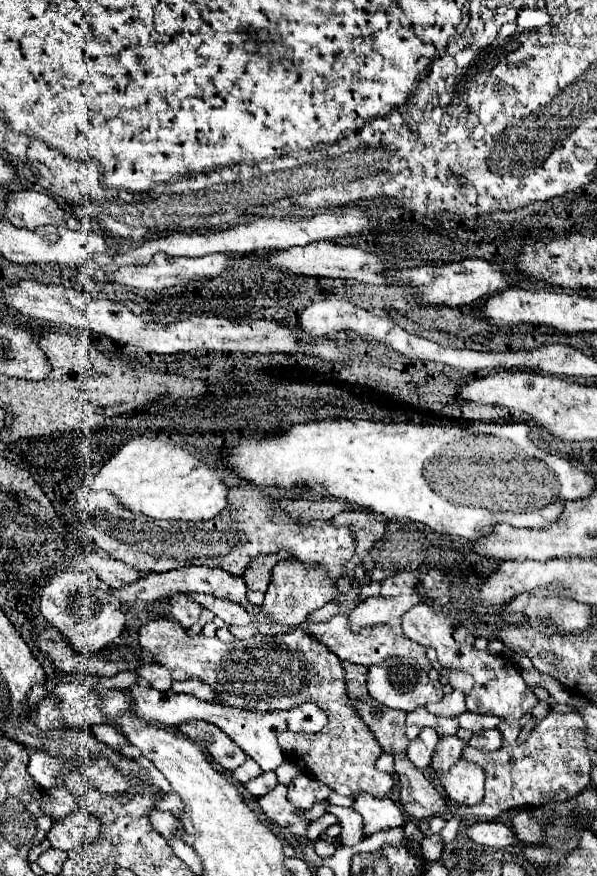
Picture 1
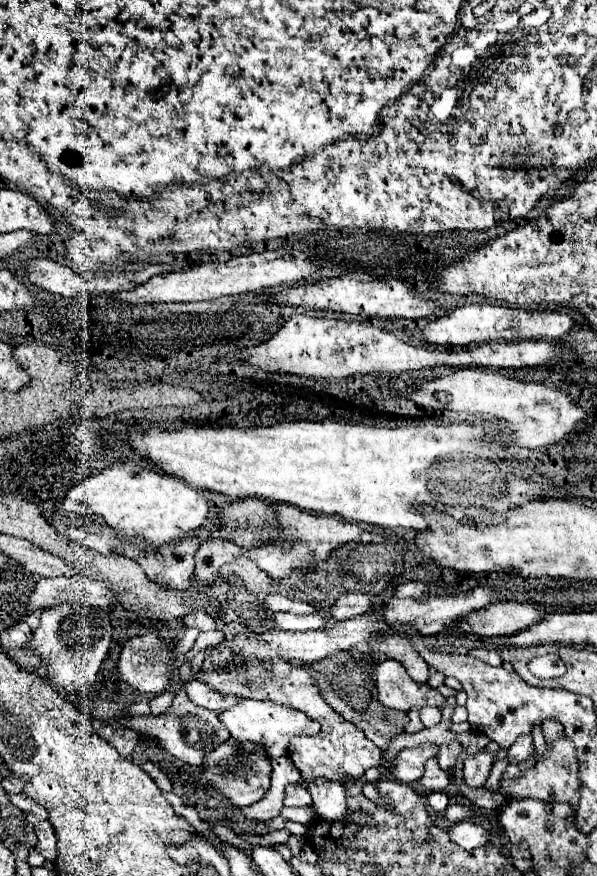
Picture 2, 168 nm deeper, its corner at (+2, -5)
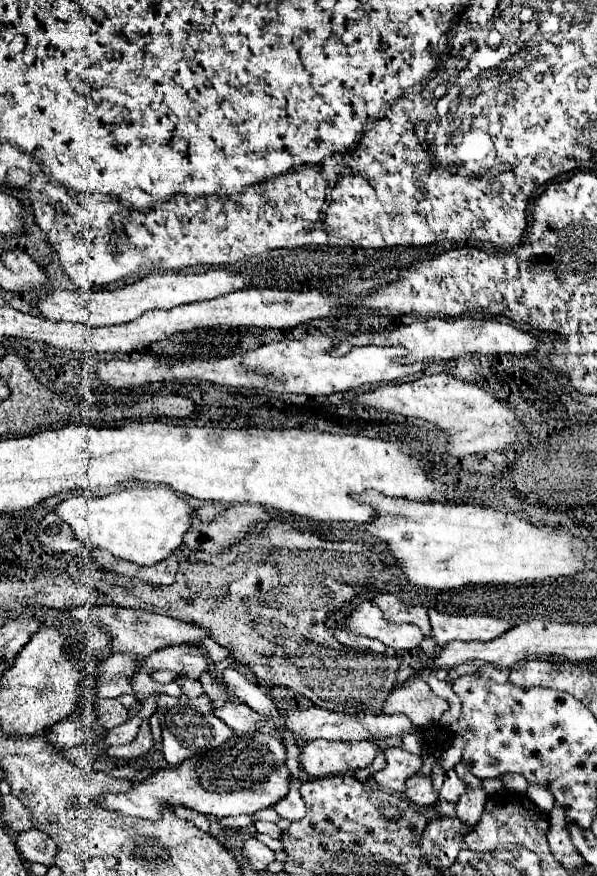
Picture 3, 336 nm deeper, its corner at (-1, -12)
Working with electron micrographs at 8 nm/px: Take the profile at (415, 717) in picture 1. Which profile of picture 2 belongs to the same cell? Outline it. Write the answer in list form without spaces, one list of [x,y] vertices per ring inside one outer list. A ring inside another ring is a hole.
[[[448,742],[448,744],[438,746],[438,764],[440,764],[440,768],[448,768],[448,772],[450,772],[452,768],[456,768],[460,764],[460,758],[462,758],[460,742]]]

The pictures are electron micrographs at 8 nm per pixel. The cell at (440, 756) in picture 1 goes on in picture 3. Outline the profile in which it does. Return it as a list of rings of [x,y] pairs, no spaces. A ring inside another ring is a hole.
[[[413,775],[411,779],[407,779],[407,789],[405,789],[405,797],[417,805],[417,807],[429,807],[435,803],[437,793],[433,791],[433,781],[431,777],[425,775]]]

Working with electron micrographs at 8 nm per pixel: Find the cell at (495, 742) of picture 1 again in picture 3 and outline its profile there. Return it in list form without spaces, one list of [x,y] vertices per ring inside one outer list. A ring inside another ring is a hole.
[[[467,789],[467,793],[455,805],[457,817],[463,819],[465,827],[475,827],[477,825],[481,813],[483,813],[485,801],[487,801],[487,793],[483,789]]]

